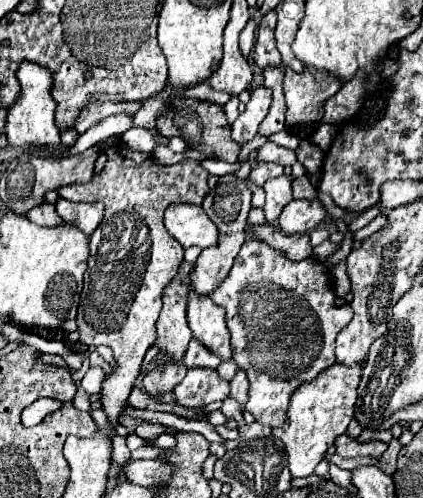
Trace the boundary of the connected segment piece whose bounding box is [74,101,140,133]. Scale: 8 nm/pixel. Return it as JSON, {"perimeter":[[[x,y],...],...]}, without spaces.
{"perimeter":[[[104,101],[104,103],[90,103],[90,105],[84,105],[82,107],[82,113],[78,115],[78,121],[74,125],[74,129],[78,133],[84,133],[88,131],[92,125],[96,125],[100,119],[112,115],[112,113],[120,113],[120,111],[126,111],[130,115],[134,115],[136,111],[140,109],[140,103],[110,103],[110,101]]]}

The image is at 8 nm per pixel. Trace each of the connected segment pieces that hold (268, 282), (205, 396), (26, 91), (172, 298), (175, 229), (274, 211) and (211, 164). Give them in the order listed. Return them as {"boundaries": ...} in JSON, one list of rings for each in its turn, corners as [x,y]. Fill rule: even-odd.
{"boundaries":[[[[248,239],[236,255],[234,267],[218,289],[208,297],[226,309],[226,323],[232,333],[232,357],[248,373],[248,403],[246,411],[268,427],[280,427],[286,421],[286,405],[290,395],[304,381],[312,381],[322,369],[334,365],[334,341],[340,329],[350,321],[350,307],[336,307],[334,283],[330,271],[320,261],[308,257],[304,261],[290,261],[282,253],[270,249],[258,239]]],[[[190,369],[176,385],[174,397],[184,407],[206,407],[214,401],[224,401],[230,395],[230,383],[216,369]]],[[[24,63],[16,71],[18,83],[20,83],[20,99],[8,109],[6,115],[6,139],[10,145],[58,145],[60,143],[60,131],[54,123],[54,111],[56,103],[52,99],[52,73],[46,67],[40,67],[36,63]]],[[[182,261],[182,269],[178,269],[178,277],[170,281],[168,289],[162,291],[162,311],[156,323],[158,339],[156,345],[166,353],[168,359],[182,361],[188,341],[192,339],[192,331],[186,321],[186,299],[190,291],[190,273],[194,265]]],[[[172,203],[164,211],[164,225],[168,233],[186,247],[212,247],[218,243],[218,229],[200,205]]],[[[280,175],[276,179],[270,179],[264,185],[266,191],[266,203],[264,203],[264,215],[268,223],[276,221],[284,209],[286,203],[292,201],[292,189],[290,189],[292,177],[290,175]]],[[[206,159],[200,162],[200,166],[206,169],[209,172],[209,174],[213,174],[221,177],[226,174],[234,173],[240,168],[241,164],[239,162],[235,164],[230,164],[225,161]]]]}

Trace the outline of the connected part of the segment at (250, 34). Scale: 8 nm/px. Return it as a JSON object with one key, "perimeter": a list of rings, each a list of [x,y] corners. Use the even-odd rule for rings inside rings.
{"perimeter":[[[250,19],[242,30],[240,37],[239,37],[239,46],[242,54],[245,58],[247,58],[250,52],[253,50],[255,45],[255,30],[257,24],[254,19]]]}

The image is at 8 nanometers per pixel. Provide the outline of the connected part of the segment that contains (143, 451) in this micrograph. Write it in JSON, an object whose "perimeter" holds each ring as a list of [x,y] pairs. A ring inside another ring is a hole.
{"perimeter":[[[144,446],[132,451],[132,459],[155,459],[162,452],[162,448],[155,446]]]}

